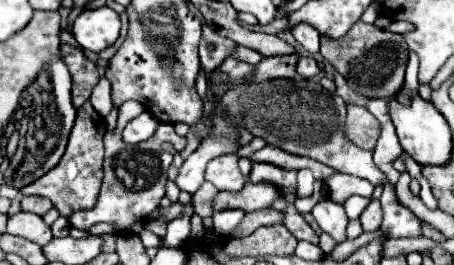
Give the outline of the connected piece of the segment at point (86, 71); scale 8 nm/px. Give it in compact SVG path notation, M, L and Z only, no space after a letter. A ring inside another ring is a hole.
M62 44L62 60L66 62L68 70L72 72L72 80L74 80L74 92L72 92L72 102L76 108L80 108L92 94L92 88L98 82L98 70L96 64L92 60L88 60L82 52L82 48L78 46L70 46L70 44Z

